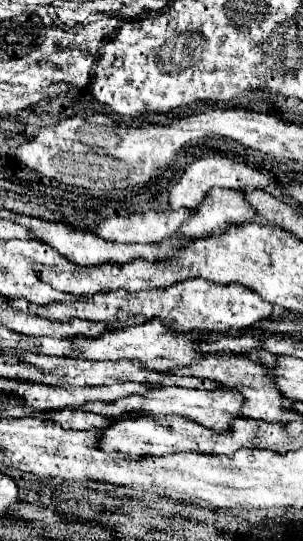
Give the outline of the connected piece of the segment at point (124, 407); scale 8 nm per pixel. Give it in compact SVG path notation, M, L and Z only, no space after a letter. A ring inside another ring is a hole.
M161 388L155 392L149 392L145 396L129 396L129 398L119 398L113 402L89 402L85 406L81 406L81 410L89 410L89 412L97 412L103 416L121 416L123 412L131 412L131 410L139 410L139 412L147 412L147 414L179 414L179 416L187 416L191 420L197 420L205 426L211 426L215 430L221 432L229 432L231 430L231 422L241 418L241 406L243 406L243 396L237 390L191 390L191 388Z

